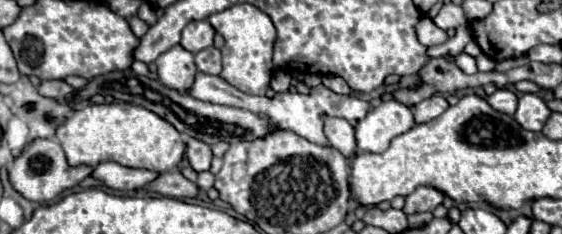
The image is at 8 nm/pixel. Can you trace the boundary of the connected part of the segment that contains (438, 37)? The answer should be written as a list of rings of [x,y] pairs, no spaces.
[[[423,17],[417,25],[415,25],[415,33],[417,33],[417,39],[419,43],[423,43],[425,47],[429,45],[439,45],[439,43],[445,43],[449,37],[443,29],[435,27],[435,23],[429,19],[429,17]]]

